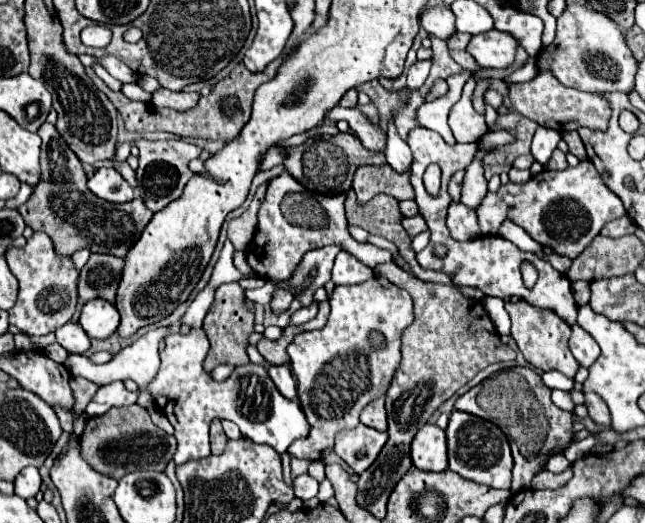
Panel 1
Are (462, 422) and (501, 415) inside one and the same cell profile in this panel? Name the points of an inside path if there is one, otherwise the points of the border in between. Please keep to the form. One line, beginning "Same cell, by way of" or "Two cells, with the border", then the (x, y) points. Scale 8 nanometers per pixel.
Two cells, with the border (455, 408), (466, 413), (472, 413), (472, 415), (481, 417), (483, 420), (492, 421), (506, 434), (513, 457), (511, 490)

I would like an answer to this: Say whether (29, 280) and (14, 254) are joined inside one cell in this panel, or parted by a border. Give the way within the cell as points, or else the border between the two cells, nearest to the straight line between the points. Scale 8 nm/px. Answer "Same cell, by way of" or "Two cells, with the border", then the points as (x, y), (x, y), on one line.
Same cell, by way of (21, 268)

